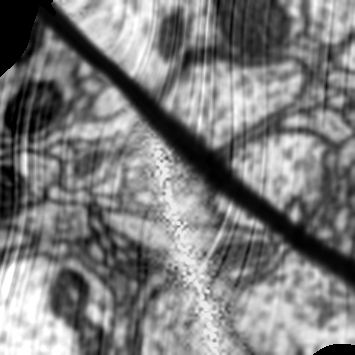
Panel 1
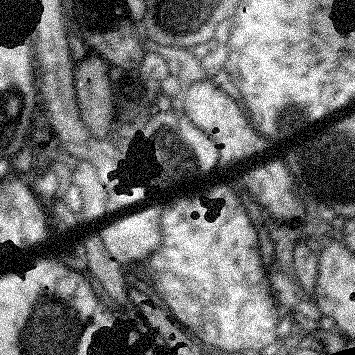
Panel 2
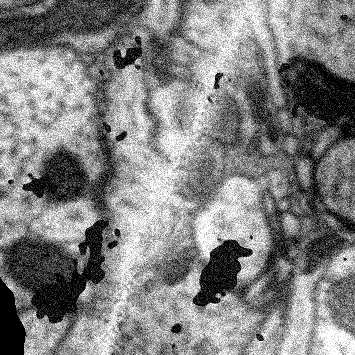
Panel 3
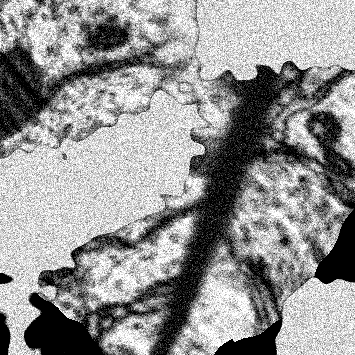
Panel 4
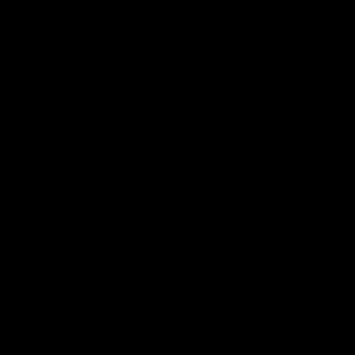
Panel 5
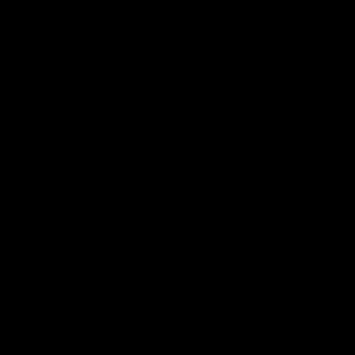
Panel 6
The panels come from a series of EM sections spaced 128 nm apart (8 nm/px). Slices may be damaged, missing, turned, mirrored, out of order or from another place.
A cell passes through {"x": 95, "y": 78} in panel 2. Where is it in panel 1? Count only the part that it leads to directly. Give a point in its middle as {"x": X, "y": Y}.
{"x": 145, "y": 232}

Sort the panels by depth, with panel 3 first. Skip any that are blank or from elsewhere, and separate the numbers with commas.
3, 2, 1, 4

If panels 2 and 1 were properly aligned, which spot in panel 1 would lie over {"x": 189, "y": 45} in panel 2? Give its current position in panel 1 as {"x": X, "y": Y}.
{"x": 76, "y": 105}

